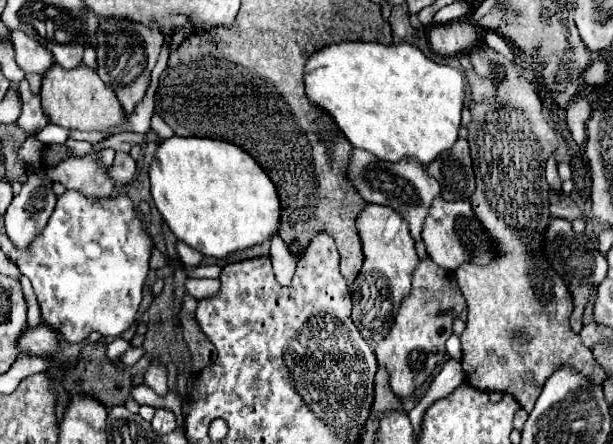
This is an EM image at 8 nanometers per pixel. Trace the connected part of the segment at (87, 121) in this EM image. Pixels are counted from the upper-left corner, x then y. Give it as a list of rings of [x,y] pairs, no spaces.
[[[81,64],[75,70],[63,70],[61,66],[53,66],[43,76],[43,86],[39,92],[43,112],[47,114],[51,124],[63,126],[63,128],[75,128],[75,130],[99,130],[107,132],[115,126],[125,124],[125,112],[111,88],[103,84],[103,80],[97,76],[95,70]]]

